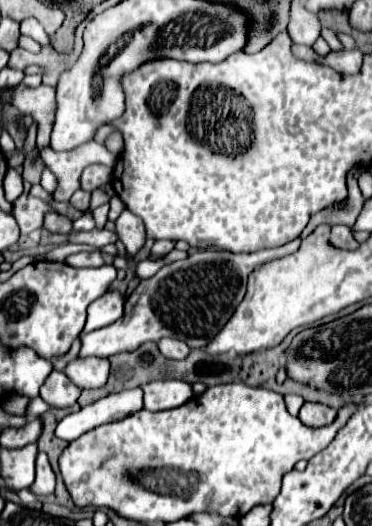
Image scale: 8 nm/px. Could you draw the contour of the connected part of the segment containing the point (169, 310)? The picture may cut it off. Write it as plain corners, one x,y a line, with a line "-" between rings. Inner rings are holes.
294,239
282,247
276,249
262,249
262,251
254,251
254,253
230,253
230,251
218,251
218,249
204,249
204,251
196,251
194,255
188,255
182,261
174,261
164,265
154,277
150,279
142,279
138,283
138,287
130,293
130,297
126,299
126,309
124,309
124,317
114,321
112,325
106,325
104,329
96,329
90,333
82,333
82,349
80,355
82,357
112,357
118,353
128,353
138,349
142,343
146,341
158,341
162,337
172,337
172,339
180,339
184,341
188,347
204,347
230,319
230,315
234,313
234,309
238,307
238,303
242,303
244,295
246,295
246,279
250,275
250,271
254,271
254,267
272,261
272,259
280,259
284,255
290,255
298,249
300,239

